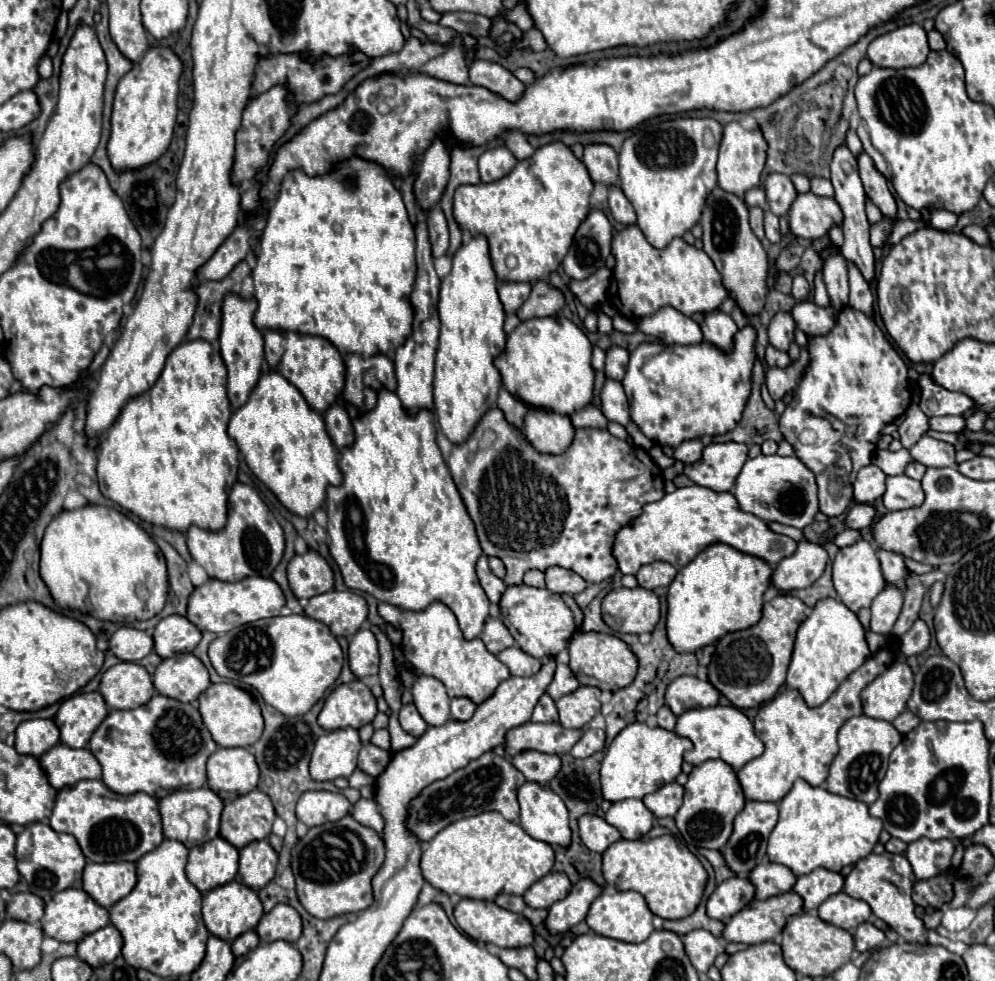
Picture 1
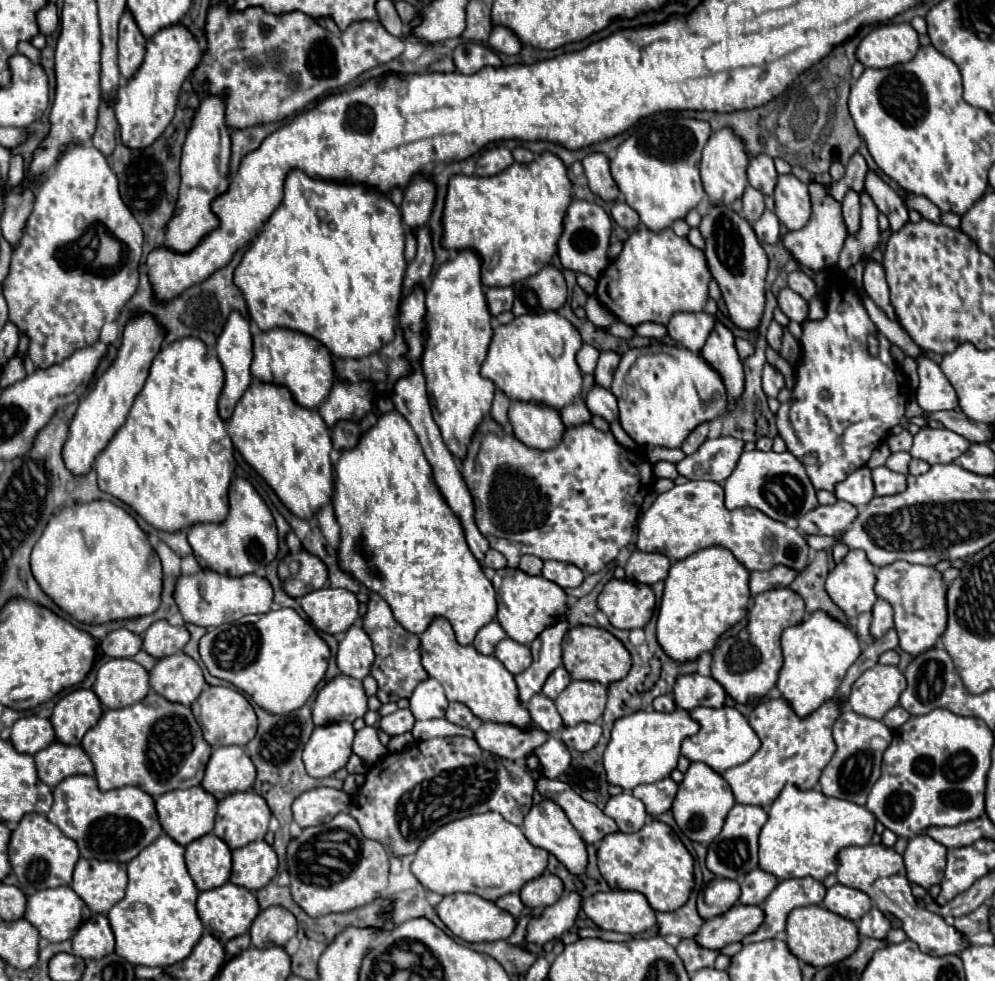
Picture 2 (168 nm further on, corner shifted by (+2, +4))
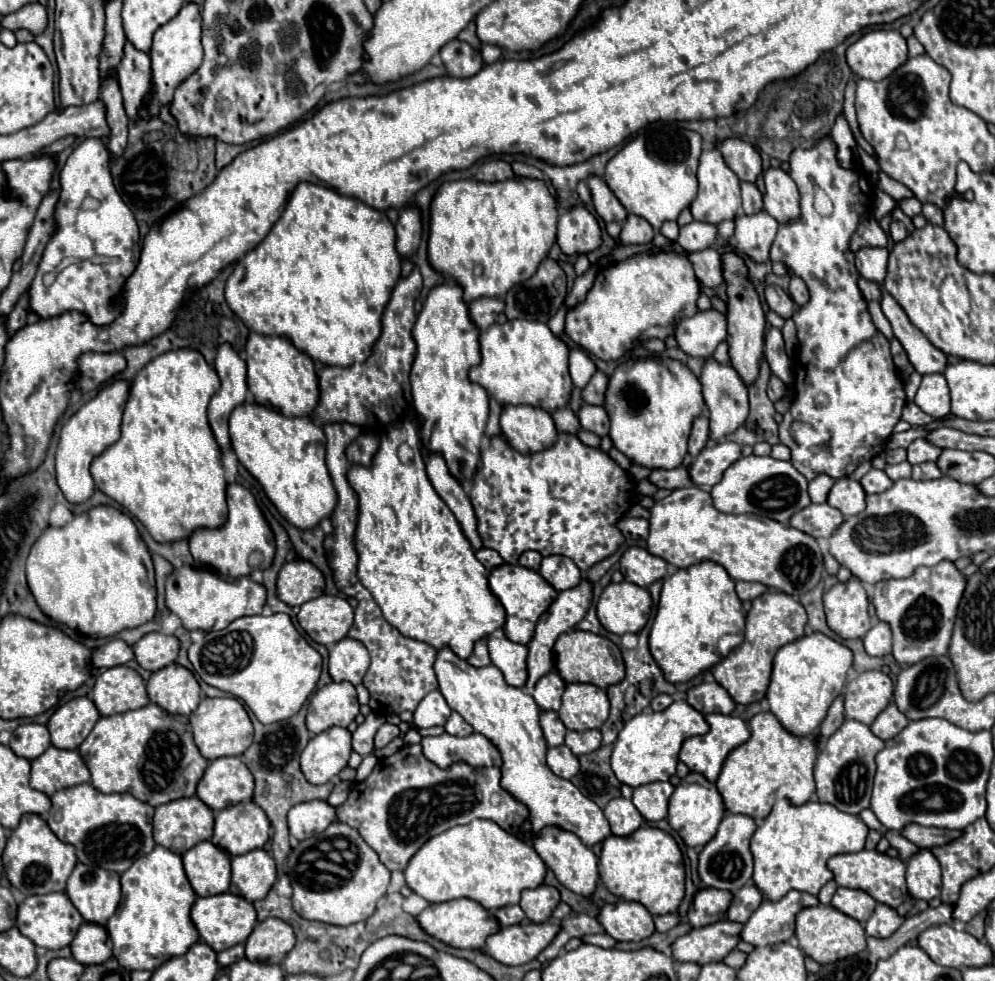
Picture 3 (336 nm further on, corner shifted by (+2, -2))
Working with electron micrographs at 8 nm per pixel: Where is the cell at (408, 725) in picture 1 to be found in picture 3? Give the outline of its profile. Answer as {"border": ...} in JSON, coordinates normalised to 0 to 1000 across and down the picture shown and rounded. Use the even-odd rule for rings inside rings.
{"border":[[[386,738],[380,746],[378,746],[378,752],[376,752],[376,758],[378,758],[378,762],[384,762],[384,760],[388,760],[390,756],[394,756],[396,752],[400,752],[402,750],[402,742],[398,740],[398,738]]]}

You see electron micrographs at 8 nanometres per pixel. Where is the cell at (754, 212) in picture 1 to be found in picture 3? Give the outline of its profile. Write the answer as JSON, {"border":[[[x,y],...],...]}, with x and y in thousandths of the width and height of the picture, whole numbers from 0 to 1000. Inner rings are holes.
{"border":[[[746,186],[744,192],[746,192],[746,212],[748,212],[748,218],[762,218],[766,214],[768,206],[766,206],[766,198],[760,192],[760,188]]]}

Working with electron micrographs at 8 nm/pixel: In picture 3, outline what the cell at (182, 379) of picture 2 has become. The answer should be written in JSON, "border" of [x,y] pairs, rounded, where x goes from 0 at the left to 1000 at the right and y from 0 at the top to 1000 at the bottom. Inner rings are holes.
{"border":[[[183,355],[155,365],[133,389],[125,416],[123,444],[90,475],[96,495],[137,526],[157,552],[185,550],[197,538],[221,538],[227,532],[227,487],[223,459],[209,432],[209,410],[219,400],[221,385],[199,357]]]}

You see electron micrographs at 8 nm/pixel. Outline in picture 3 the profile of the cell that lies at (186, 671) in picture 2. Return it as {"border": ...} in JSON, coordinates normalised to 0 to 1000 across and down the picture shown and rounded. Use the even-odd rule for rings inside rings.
{"border":[[[177,675],[169,677],[163,683],[157,683],[151,689],[147,703],[151,716],[163,720],[171,728],[189,730],[201,716],[199,693],[189,681]]]}

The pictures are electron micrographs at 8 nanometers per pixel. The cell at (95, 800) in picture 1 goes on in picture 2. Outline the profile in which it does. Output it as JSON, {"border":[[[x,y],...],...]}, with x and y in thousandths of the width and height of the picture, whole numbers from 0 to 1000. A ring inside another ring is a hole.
{"border":[[[70,791],[70,793],[64,793],[54,803],[54,809],[56,809],[56,813],[48,828],[48,836],[52,840],[56,840],[68,854],[72,854],[78,860],[80,873],[84,873],[84,875],[113,877],[113,879],[127,881],[133,875],[137,875],[149,860],[153,860],[163,850],[163,842],[159,838],[153,811],[149,811],[145,805],[141,805],[137,801],[125,801],[125,803],[103,807],[98,803],[94,791]]]}

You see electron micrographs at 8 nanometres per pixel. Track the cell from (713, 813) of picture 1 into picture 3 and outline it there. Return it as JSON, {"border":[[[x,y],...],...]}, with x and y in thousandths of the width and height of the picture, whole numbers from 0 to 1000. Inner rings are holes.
{"border":[[[693,787],[689,793],[685,793],[685,797],[679,801],[673,820],[671,820],[671,838],[673,842],[685,852],[685,856],[691,862],[710,862],[716,854],[718,848],[722,846],[722,840],[726,838],[730,830],[728,824],[728,815],[720,803],[720,799],[712,797],[706,789],[702,787]]]}

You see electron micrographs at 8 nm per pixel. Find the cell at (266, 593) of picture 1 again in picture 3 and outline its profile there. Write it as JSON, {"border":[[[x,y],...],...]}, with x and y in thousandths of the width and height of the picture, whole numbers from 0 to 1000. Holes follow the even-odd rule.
{"border":[[[186,576],[175,581],[175,587],[167,591],[167,618],[183,632],[187,642],[223,642],[241,628],[263,626],[265,616],[267,599],[251,591],[249,587],[227,593],[224,588],[213,585],[211,581]]]}

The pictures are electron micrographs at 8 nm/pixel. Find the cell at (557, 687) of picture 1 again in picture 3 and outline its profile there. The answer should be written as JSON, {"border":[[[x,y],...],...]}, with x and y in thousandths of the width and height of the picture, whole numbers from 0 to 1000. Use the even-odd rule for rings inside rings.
{"border":[[[557,683],[557,685],[545,689],[545,693],[541,693],[535,709],[537,709],[539,718],[543,720],[543,724],[561,724],[567,701],[569,701],[569,695]]]}

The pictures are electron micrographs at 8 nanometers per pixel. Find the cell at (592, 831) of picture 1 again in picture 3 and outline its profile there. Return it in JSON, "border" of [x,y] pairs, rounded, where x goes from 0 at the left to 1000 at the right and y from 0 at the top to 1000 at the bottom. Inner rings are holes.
{"border":[[[450,659],[440,663],[436,685],[440,691],[440,701],[450,720],[458,724],[478,746],[496,756],[505,767],[505,803],[531,822],[537,846],[561,840],[563,844],[577,848],[589,862],[603,860],[615,850],[605,826],[595,815],[585,811],[585,807],[581,807],[573,795],[553,787],[547,775],[551,760],[541,738],[543,722],[533,707],[525,705],[525,701],[509,697],[498,679],[492,677],[476,681],[468,673],[460,671]]]}

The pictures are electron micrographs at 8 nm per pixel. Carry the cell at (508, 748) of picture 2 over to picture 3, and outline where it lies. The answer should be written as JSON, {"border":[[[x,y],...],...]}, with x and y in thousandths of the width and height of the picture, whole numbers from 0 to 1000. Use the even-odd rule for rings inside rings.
{"border":[[[476,746],[472,750],[454,750],[454,748],[442,748],[442,750],[430,750],[424,752],[426,771],[440,779],[442,783],[450,783],[456,775],[468,775],[470,779],[482,781],[505,781],[505,771],[501,762],[484,748]]]}

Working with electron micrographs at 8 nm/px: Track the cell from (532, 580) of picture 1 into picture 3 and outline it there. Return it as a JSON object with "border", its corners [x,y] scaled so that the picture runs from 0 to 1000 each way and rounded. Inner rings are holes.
{"border":[[[537,561],[527,563],[527,565],[523,567],[523,571],[521,571],[523,577],[533,579],[533,581],[541,581],[541,579],[543,579],[543,573],[545,573],[545,567],[543,567],[541,563],[537,563]]]}

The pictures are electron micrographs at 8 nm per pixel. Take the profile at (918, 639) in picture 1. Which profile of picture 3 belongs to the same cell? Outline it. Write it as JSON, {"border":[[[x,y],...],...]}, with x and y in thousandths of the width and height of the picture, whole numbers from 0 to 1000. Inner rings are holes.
{"border":[[[957,573],[937,579],[921,579],[917,587],[886,591],[876,597],[876,616],[882,632],[894,636],[898,646],[896,667],[905,677],[921,677],[933,669],[947,669],[953,663],[963,614],[969,603],[969,587]]]}

